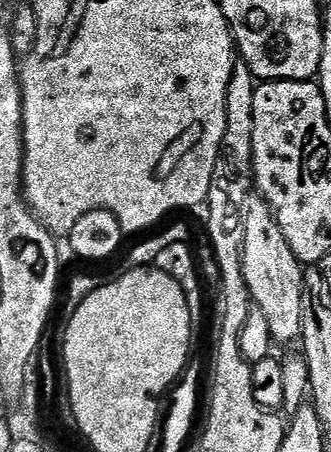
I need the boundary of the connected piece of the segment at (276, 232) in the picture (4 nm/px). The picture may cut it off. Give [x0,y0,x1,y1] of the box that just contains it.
[242,198,304,345]

